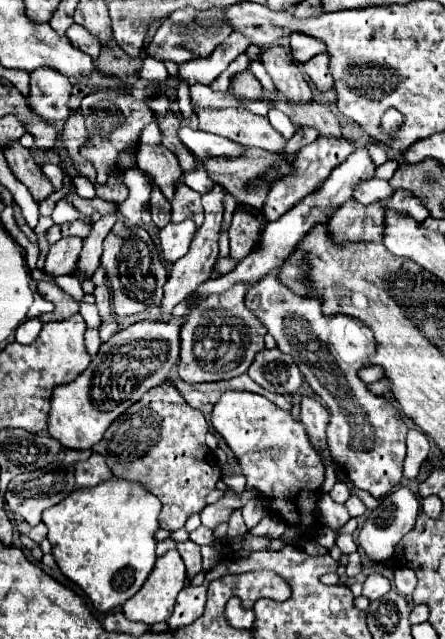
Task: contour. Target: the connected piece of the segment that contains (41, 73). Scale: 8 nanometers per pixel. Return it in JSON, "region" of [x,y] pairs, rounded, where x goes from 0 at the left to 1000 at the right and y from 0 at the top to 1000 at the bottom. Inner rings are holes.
{"region":[[[85,106],[67,113],[67,147],[58,150],[72,178],[103,191],[139,191],[153,182],[153,156],[162,150],[162,131],[117,113],[112,106]]]}

